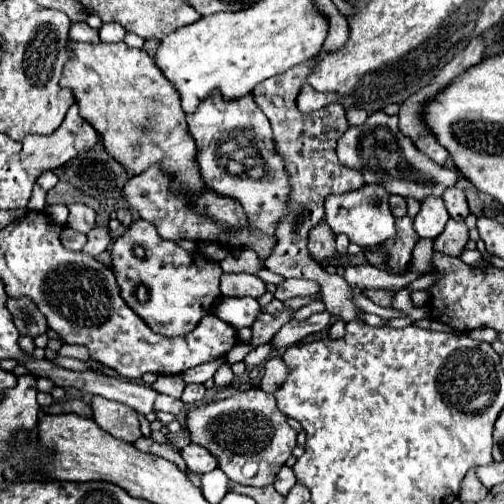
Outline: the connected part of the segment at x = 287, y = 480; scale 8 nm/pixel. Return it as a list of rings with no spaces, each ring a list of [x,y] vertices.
[[[282,466],[282,470],[278,472],[276,476],[276,482],[274,482],[274,488],[278,494],[286,496],[290,492],[290,488],[296,484],[296,476],[294,476],[294,470],[288,468],[288,466]]]

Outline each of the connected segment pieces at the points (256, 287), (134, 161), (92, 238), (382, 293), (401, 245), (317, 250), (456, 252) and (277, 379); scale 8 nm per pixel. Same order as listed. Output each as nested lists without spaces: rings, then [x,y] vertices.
[[[222,274],[220,290],[230,298],[260,298],[266,292],[266,284],[254,274]]]
[[[68,40],[68,50],[72,52],[72,58],[64,64],[60,86],[72,90],[80,116],[98,130],[106,152],[112,158],[132,174],[140,174],[152,164],[162,164],[174,178],[174,186],[188,190],[200,210],[206,210],[214,220],[224,222],[230,228],[246,224],[246,212],[236,200],[202,190],[196,146],[188,134],[180,96],[144,50],[128,48],[124,42],[84,44],[72,40]]]
[[[94,228],[94,230],[88,232],[88,242],[82,248],[82,252],[90,254],[90,256],[98,256],[100,252],[108,250],[110,242],[112,242],[112,238],[110,238],[110,234],[108,234],[106,228]]]
[[[373,289],[365,290],[363,291],[363,294],[382,307],[389,307],[394,296],[393,291]]]
[[[404,216],[396,220],[396,236],[384,244],[372,246],[372,250],[376,248],[384,248],[386,250],[386,266],[390,266],[390,270],[394,274],[402,274],[412,258],[412,248],[416,246],[418,236],[412,230],[412,218]]]
[[[320,222],[310,230],[308,252],[310,252],[310,258],[316,260],[318,264],[328,264],[328,260],[336,256],[334,236],[332,236],[332,230],[326,222]]]
[[[448,220],[444,232],[434,240],[434,252],[446,256],[460,256],[468,242],[468,228],[464,222]]]
[[[272,356],[264,364],[264,376],[260,378],[260,388],[272,394],[282,386],[284,378],[288,378],[288,366],[280,356]]]

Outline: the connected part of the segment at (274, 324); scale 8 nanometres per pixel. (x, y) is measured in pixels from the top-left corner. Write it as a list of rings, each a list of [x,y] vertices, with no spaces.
[[[312,294],[312,296],[296,296],[296,298],[290,298],[284,302],[284,310],[282,312],[276,312],[276,314],[266,314],[262,312],[254,324],[250,326],[252,328],[252,338],[250,338],[250,344],[256,348],[260,344],[268,344],[272,340],[272,336],[286,324],[292,320],[292,312],[294,308],[302,308],[302,306],[308,306],[310,302],[318,300],[320,294]]]

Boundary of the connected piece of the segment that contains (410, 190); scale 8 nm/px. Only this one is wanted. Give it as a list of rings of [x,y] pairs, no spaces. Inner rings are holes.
[[[376,112],[368,116],[362,126],[350,126],[344,136],[338,140],[338,160],[342,166],[362,172],[366,184],[386,186],[390,194],[398,194],[402,198],[414,198],[420,204],[428,196],[440,198],[444,190],[452,188],[458,180],[458,174],[436,166],[428,156],[420,154],[408,138],[404,138],[398,130],[398,116],[388,116],[384,112]]]

